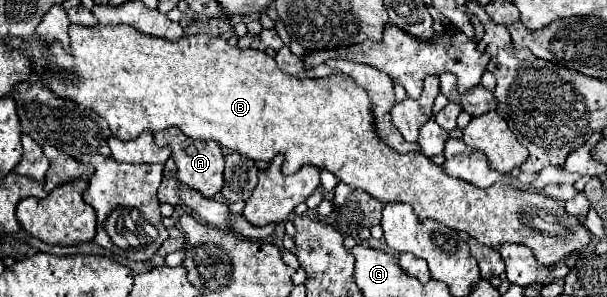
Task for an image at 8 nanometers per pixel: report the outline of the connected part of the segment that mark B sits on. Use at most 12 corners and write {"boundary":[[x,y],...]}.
{"boundary":[[69,25],[35,83],[113,137],[181,129],[381,203],[527,245],[591,241],[539,191],[395,153],[351,77],[221,37]]}

